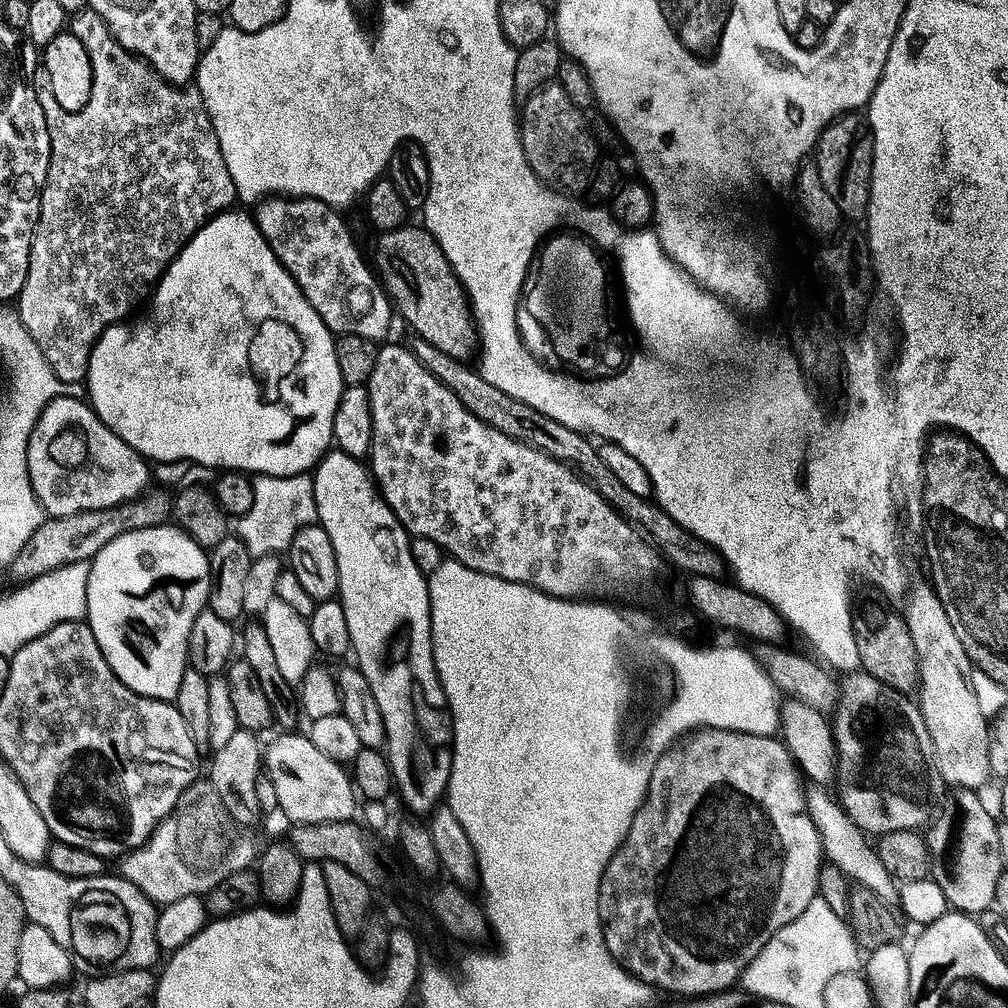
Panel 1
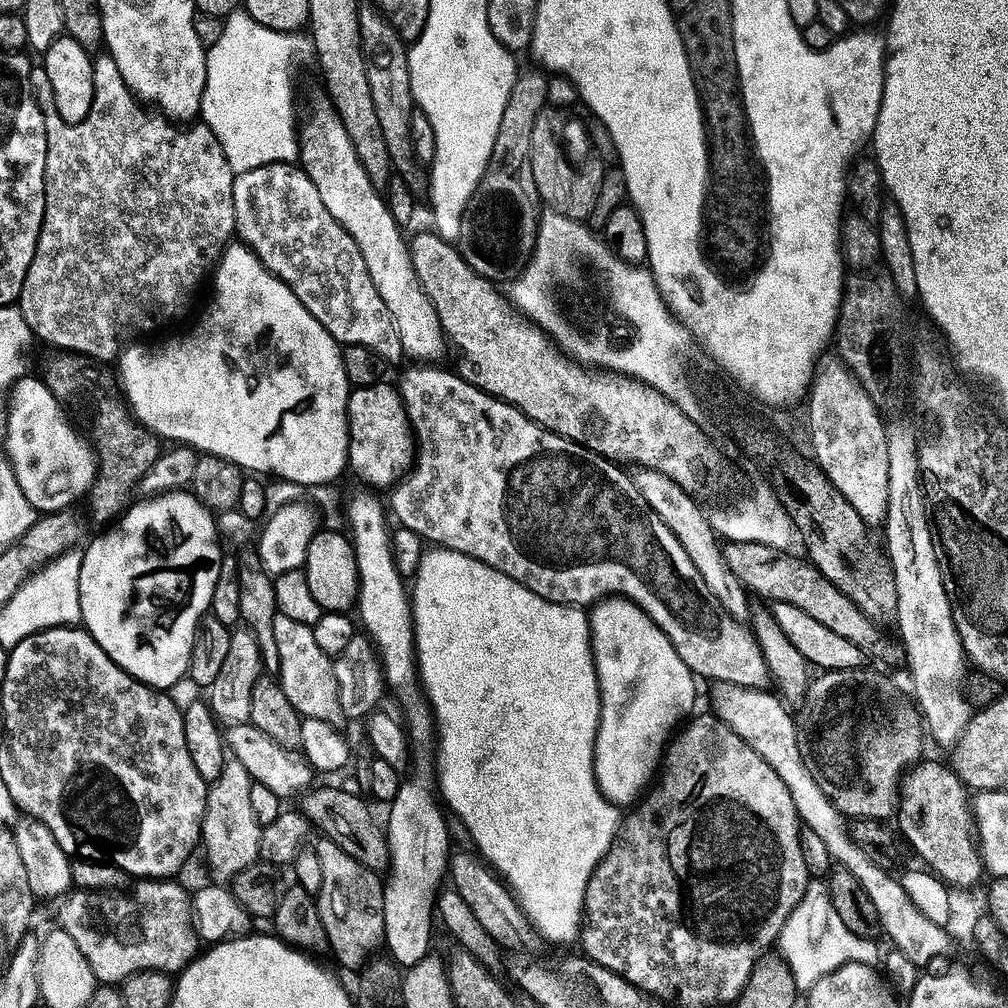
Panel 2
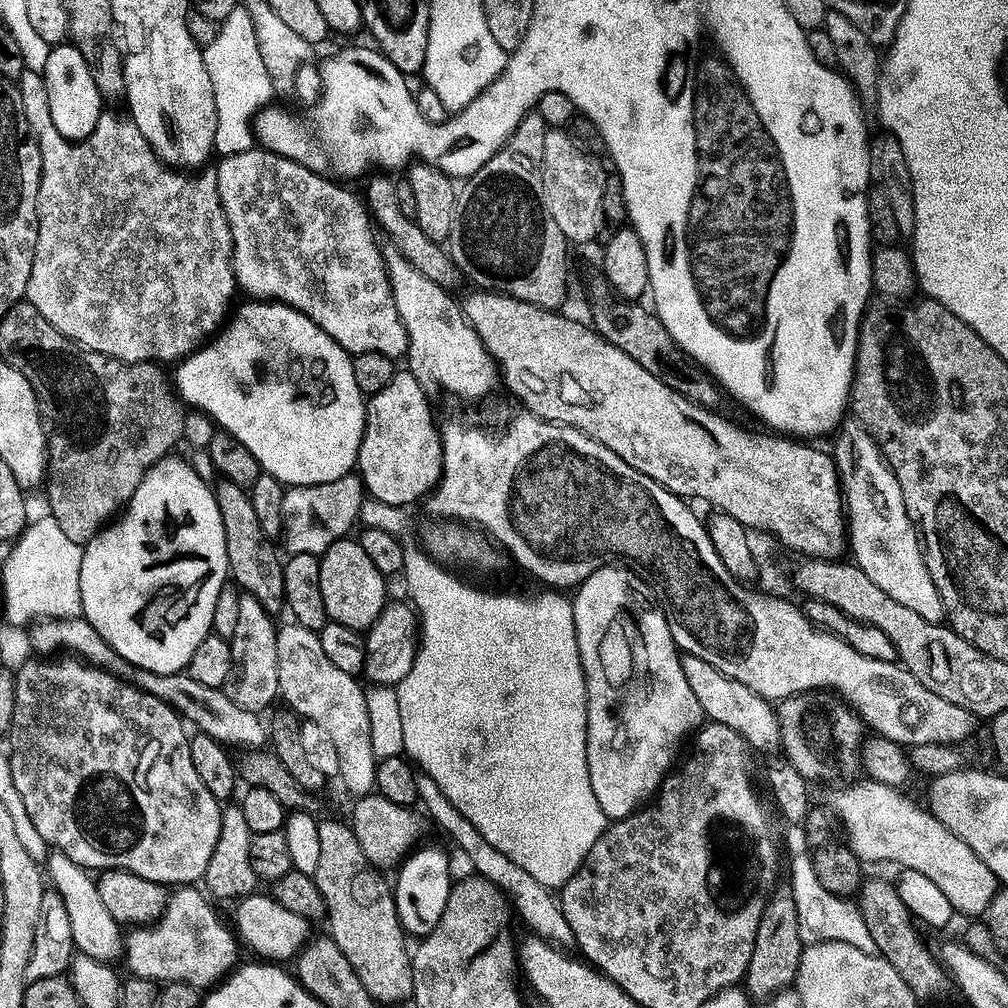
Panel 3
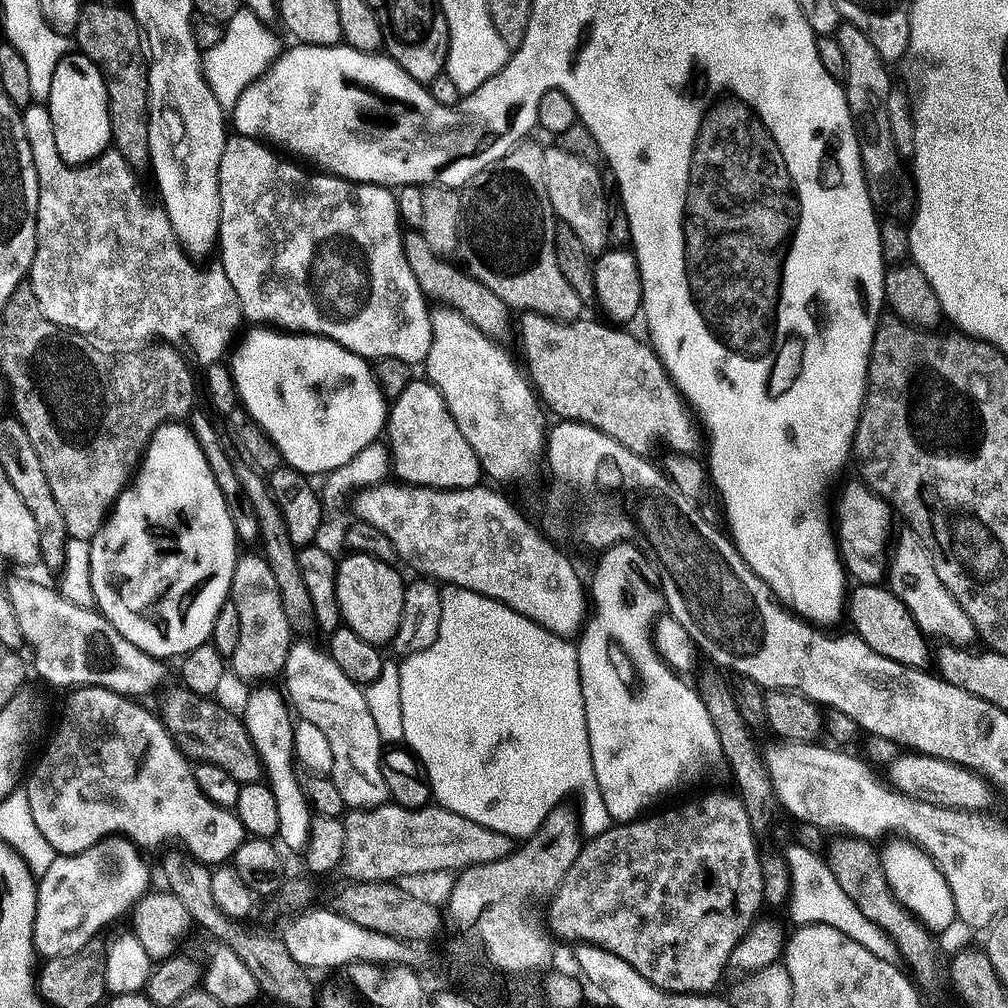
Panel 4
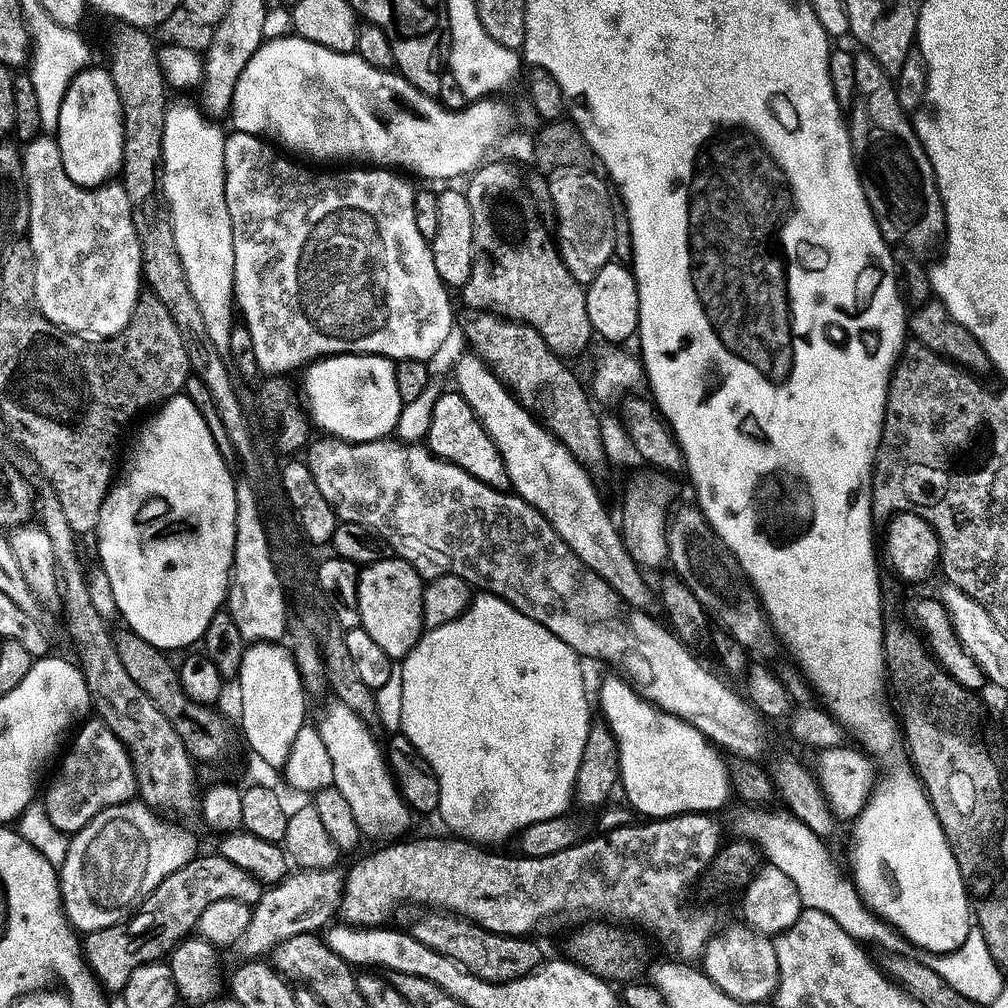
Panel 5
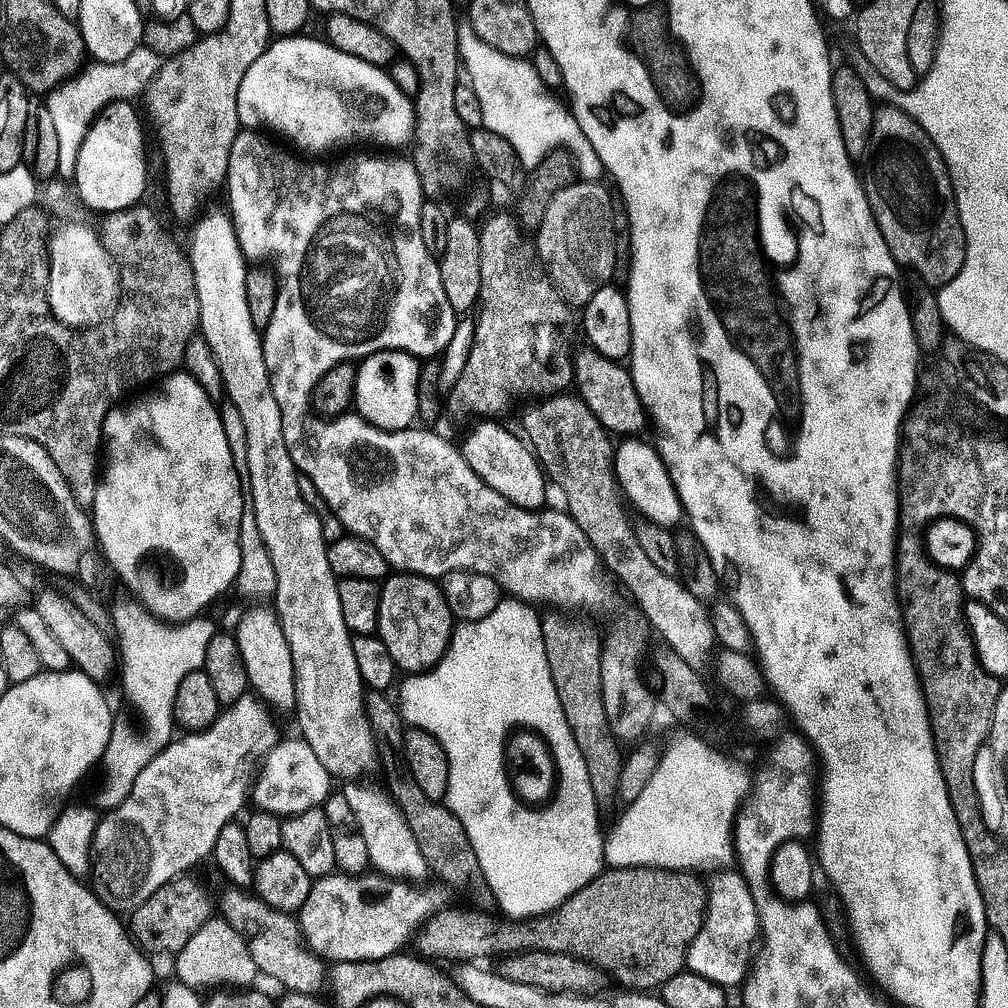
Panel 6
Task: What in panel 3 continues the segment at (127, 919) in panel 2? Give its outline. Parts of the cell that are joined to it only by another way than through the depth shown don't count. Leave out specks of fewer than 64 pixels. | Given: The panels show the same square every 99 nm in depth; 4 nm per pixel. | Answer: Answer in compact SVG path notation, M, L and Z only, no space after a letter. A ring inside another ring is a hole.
M184 886L179 890L173 891L168 901L168 909L164 911L163 916L155 924L140 926L127 933L126 961L128 960L129 973L133 977L151 980L160 986L189 984L189 986L199 990L212 990L223 984L236 971L241 963L241 945L238 943L233 929L229 925L228 929L216 917L215 910L208 905L209 897L207 895L204 897L199 892L200 890L196 886Z

